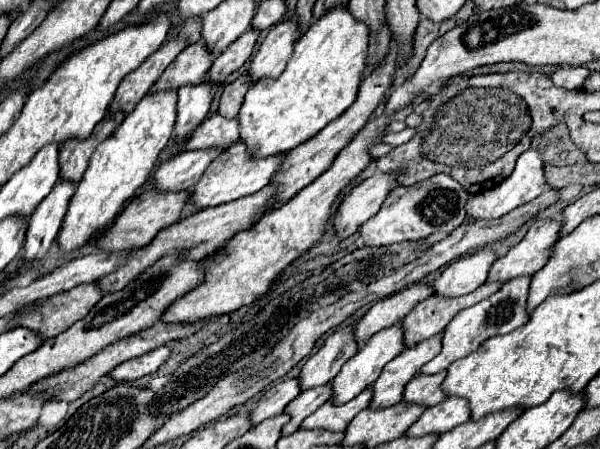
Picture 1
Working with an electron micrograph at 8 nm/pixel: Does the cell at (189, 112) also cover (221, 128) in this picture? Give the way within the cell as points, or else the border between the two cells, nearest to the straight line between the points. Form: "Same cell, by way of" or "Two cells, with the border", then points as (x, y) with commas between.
Two cells, with the border (179, 147), (183, 145), (183, 143), (187, 140), (187, 137), (189, 137), (189, 135), (208, 116)

